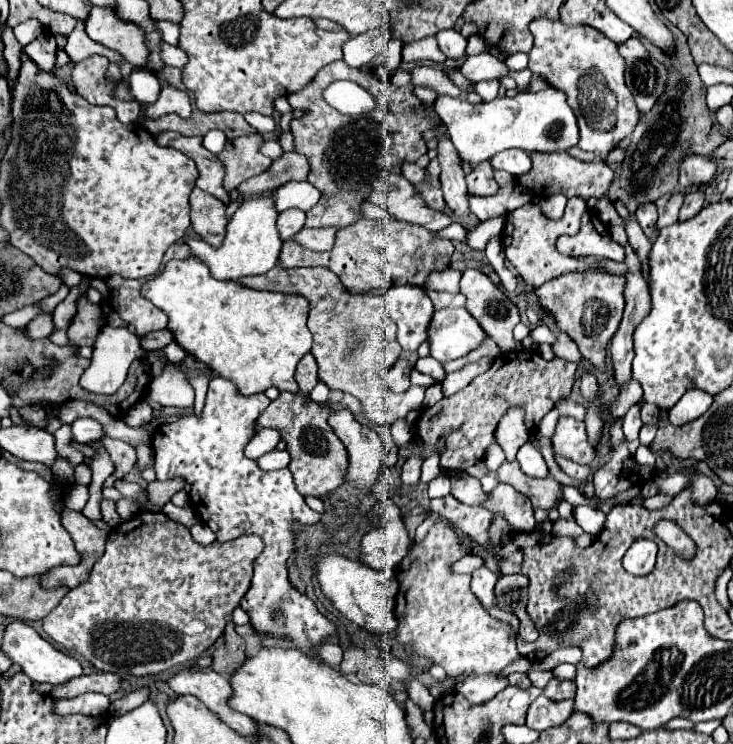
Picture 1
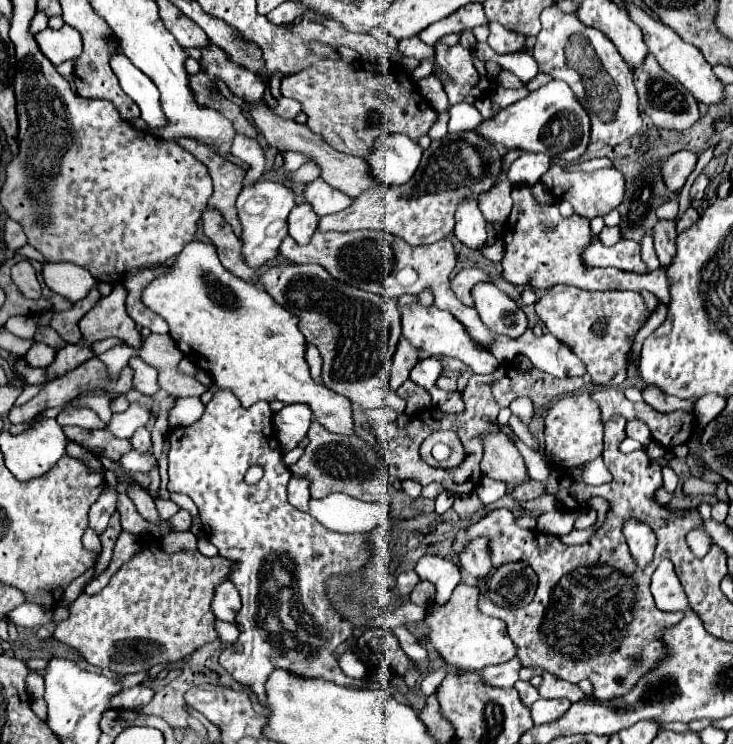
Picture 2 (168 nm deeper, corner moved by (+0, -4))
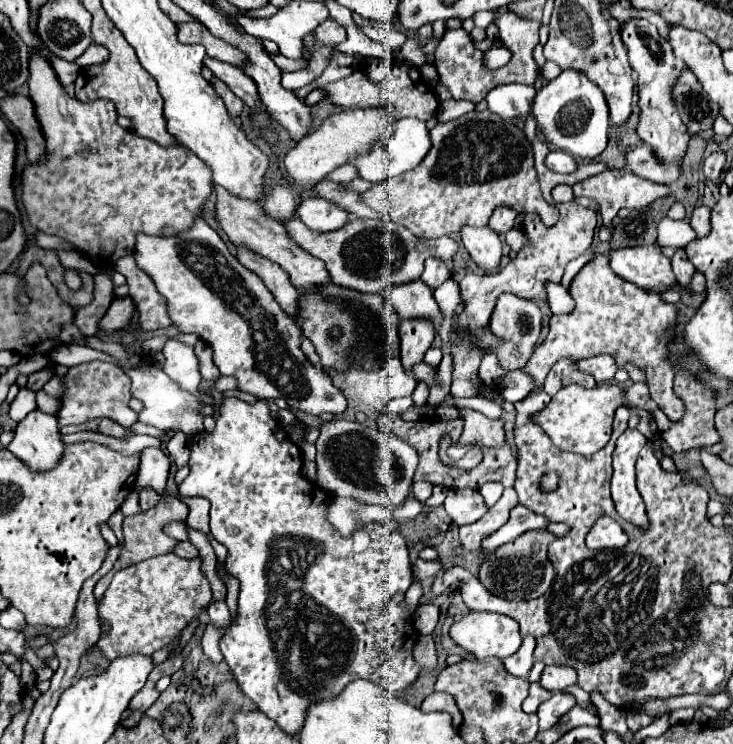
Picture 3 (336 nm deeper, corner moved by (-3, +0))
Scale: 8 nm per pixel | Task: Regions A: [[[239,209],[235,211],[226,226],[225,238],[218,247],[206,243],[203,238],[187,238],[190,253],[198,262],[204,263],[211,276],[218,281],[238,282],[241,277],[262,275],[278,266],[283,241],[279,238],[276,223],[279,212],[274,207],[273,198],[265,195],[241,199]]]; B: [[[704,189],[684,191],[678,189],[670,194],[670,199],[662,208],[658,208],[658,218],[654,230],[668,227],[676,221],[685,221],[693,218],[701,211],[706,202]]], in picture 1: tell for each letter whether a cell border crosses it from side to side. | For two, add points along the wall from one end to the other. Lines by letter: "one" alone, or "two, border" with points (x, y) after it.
A: one
B: two, border (685, 191), (678, 210), (678, 220)

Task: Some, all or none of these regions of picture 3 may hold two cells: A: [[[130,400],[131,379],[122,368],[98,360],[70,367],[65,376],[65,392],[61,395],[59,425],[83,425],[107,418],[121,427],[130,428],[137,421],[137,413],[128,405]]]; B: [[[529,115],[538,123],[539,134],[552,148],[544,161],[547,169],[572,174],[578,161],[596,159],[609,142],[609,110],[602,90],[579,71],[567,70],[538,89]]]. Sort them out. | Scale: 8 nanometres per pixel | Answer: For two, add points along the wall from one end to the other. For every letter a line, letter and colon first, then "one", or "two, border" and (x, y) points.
A: one
B: two, border (552, 149), (561, 149), (578, 160)

